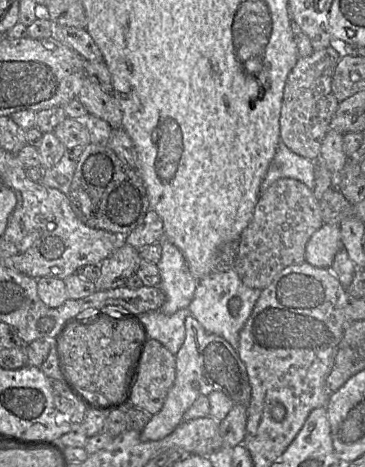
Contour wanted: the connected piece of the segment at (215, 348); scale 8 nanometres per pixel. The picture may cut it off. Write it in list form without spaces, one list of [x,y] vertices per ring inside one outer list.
[[[191,314],[185,319],[186,336],[180,350],[175,354],[176,376],[161,410],[154,414],[140,432],[140,439],[157,441],[171,434],[183,422],[183,415],[199,396],[213,391],[226,395],[234,404],[248,407],[251,386],[246,366],[236,349],[223,337],[207,332]]]

